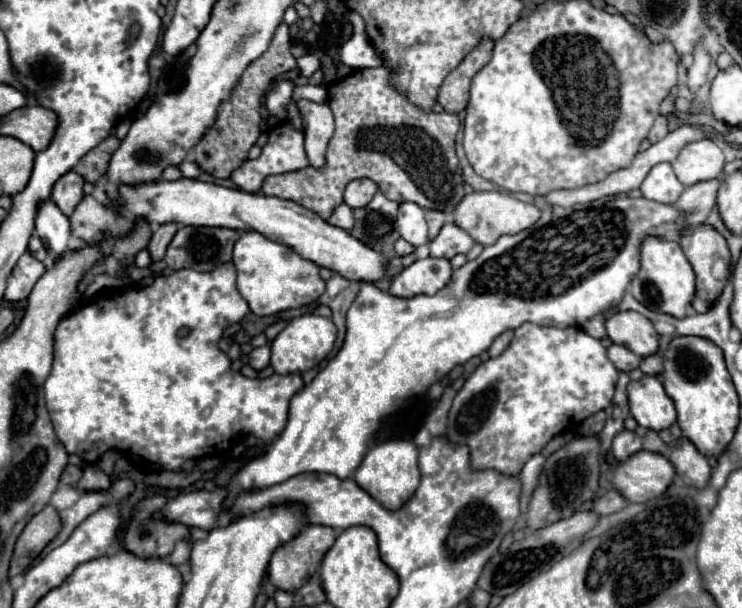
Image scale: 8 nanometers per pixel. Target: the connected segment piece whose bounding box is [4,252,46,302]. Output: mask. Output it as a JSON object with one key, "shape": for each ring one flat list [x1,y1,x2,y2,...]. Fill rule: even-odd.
{"shape":[[28,252,18,260,16,268,12,270,10,278,8,278,8,288,4,298,8,302,18,302,24,300,30,294,30,288,38,282,38,278,46,272,46,266,42,262,38,262,36,258,32,258]]}

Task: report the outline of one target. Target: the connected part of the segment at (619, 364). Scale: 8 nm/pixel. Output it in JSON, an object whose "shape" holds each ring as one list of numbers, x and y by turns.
{"shape":[[612,344,612,346,608,348,608,358,610,358,612,364,616,366,616,370,620,370,620,372,632,372,632,370,636,370,636,368,640,366,640,362,642,362,640,356,636,356,634,352,630,352,628,348,618,346,618,344]]}

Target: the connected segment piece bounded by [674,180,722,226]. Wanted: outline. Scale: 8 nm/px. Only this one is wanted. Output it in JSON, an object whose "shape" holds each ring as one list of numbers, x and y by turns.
{"shape":[[708,180,708,182,698,182,682,192,678,202,674,204,678,210,686,212,686,222,690,226,700,226,716,206,716,194,720,188,722,180]]}

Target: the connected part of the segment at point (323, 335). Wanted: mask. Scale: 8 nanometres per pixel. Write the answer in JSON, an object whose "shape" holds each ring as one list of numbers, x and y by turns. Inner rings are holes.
{"shape":[[304,314,300,318,294,318,272,342,272,368,278,374,296,374,296,372,306,372,320,364,330,350,334,348,336,340,336,326,330,318,324,316,314,316,314,314]]}

